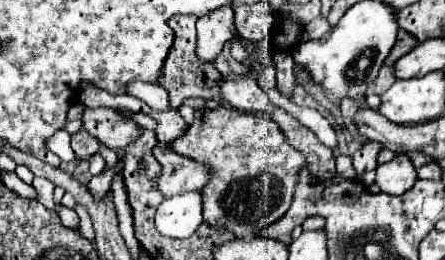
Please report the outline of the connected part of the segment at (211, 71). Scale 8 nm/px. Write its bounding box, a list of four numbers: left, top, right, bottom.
[159,16,237,110]

